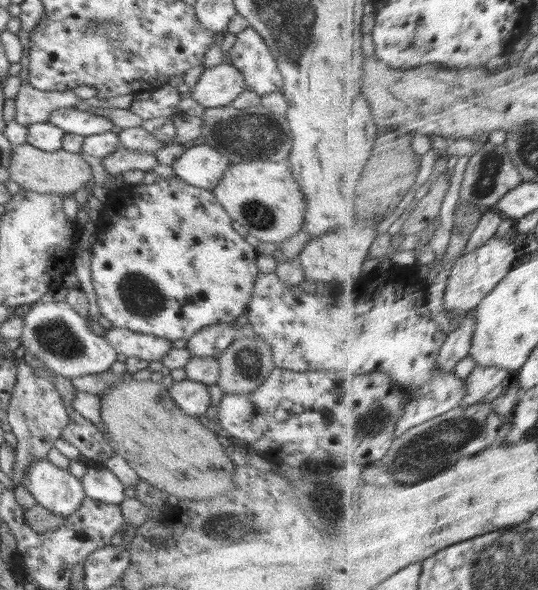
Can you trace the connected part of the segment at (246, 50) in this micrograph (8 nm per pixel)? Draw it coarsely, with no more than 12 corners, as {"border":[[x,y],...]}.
{"border":[[251,27],[229,52],[244,89],[281,92],[284,81],[263,38]]}

